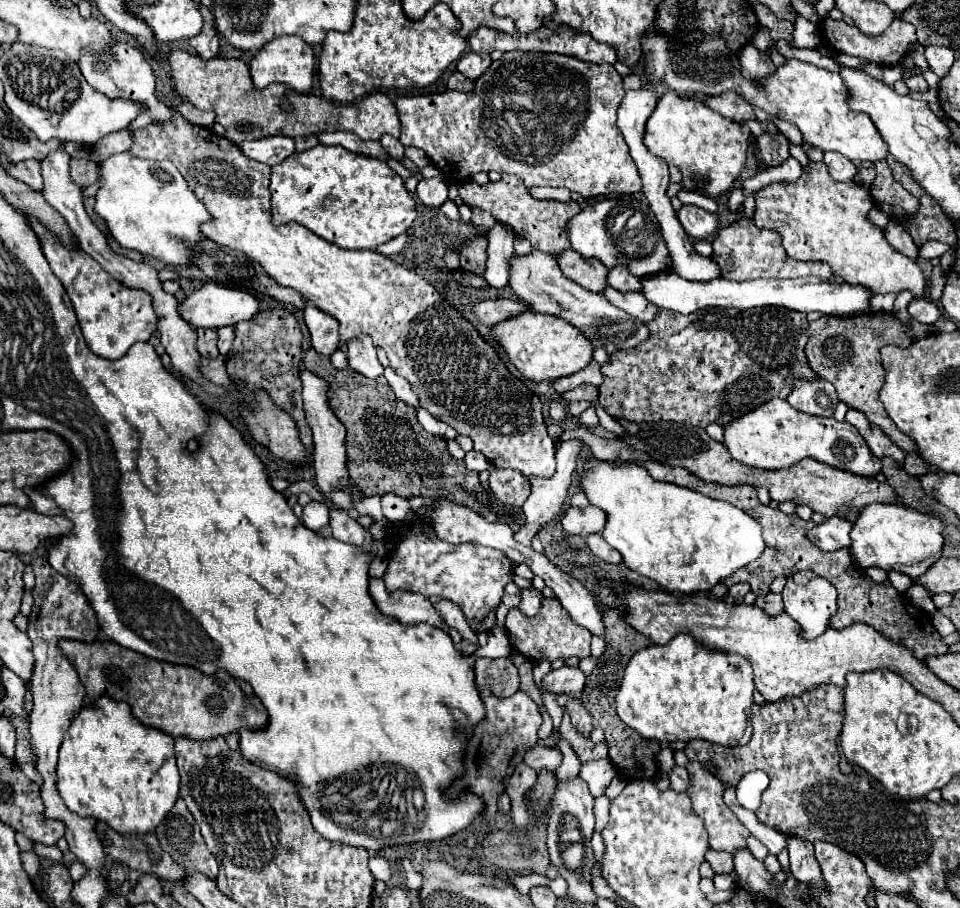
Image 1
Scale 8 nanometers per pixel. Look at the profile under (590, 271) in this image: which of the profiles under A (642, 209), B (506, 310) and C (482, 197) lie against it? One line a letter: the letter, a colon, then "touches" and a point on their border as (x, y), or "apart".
A: touches (589, 258)
B: apart
C: touches (563, 250)

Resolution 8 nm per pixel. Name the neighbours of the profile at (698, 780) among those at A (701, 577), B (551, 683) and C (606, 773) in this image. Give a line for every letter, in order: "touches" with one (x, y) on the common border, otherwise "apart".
A: apart
B: apart
C: apart

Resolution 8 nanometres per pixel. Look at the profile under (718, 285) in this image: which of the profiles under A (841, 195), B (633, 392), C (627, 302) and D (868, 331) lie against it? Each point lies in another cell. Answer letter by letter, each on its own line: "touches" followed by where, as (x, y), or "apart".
A: touches (861, 284)
B: touches (733, 308)
C: touches (647, 300)
D: touches (846, 315)

